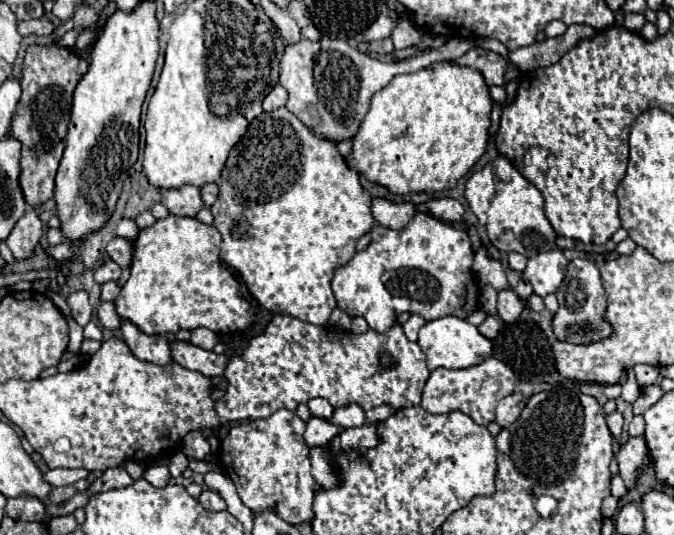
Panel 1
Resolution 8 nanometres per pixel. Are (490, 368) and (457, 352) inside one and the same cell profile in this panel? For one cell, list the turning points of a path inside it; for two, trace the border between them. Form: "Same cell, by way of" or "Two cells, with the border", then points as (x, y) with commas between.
Two cells, with the border (431, 371), (441, 367), (449, 369), (470, 368), (470, 366), (480, 364), (480, 362), (483, 362), (492, 355)

